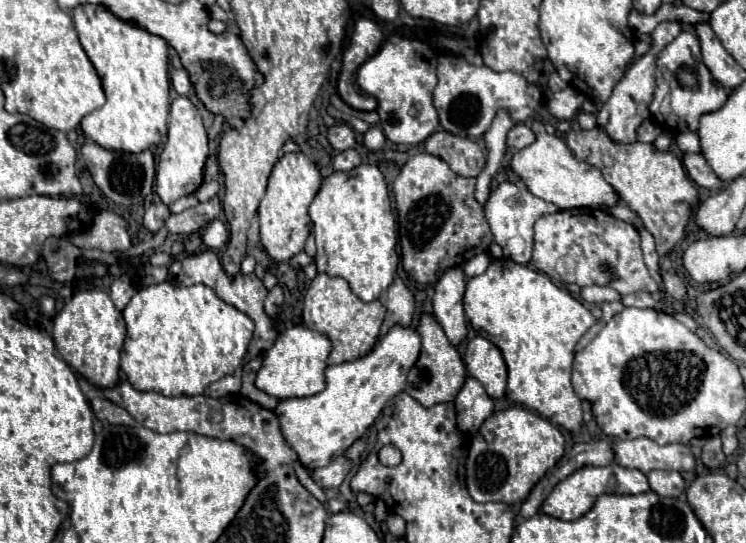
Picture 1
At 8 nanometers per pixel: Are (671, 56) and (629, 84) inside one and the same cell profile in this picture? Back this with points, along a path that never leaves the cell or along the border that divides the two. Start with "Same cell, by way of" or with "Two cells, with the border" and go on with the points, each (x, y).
Two cells, with the border (651, 116), (649, 106), (653, 101), (654, 93), (656, 93), (656, 61), (658, 55), (667, 44), (678, 38), (684, 29)

